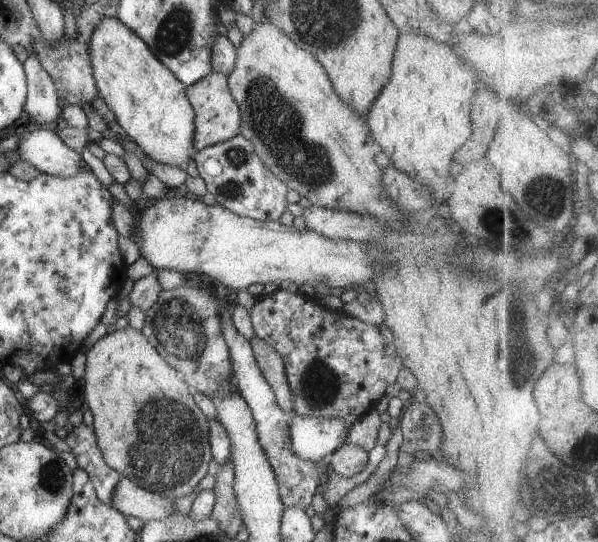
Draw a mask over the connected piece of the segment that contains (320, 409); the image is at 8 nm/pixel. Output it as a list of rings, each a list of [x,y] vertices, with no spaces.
[[[282,289],[260,296],[248,312],[255,335],[283,358],[285,376],[293,392],[293,412],[298,416],[340,419],[351,426],[369,410],[376,408],[386,394],[387,387],[398,381],[404,365],[397,353],[393,332],[385,324],[366,324],[341,310],[327,308],[317,297],[311,298]]]

